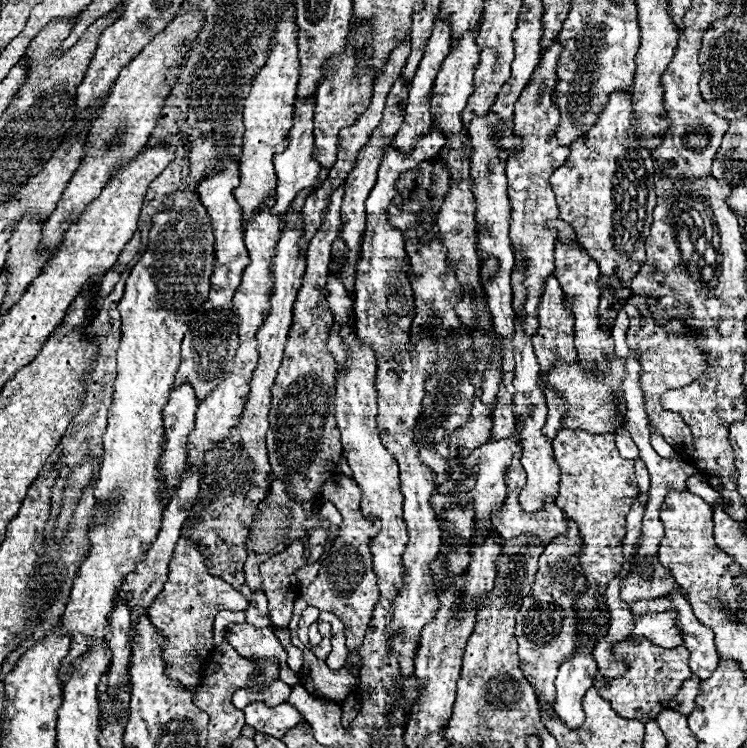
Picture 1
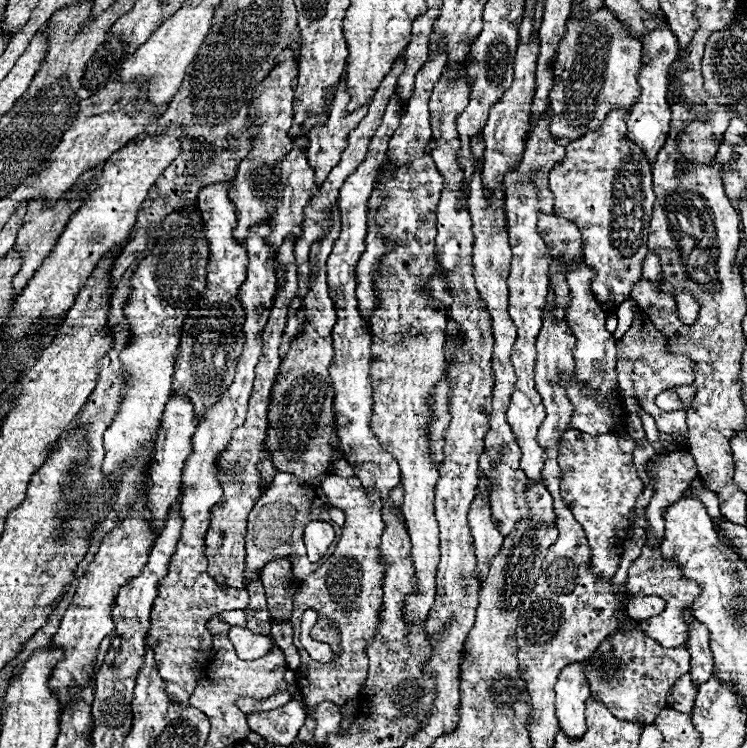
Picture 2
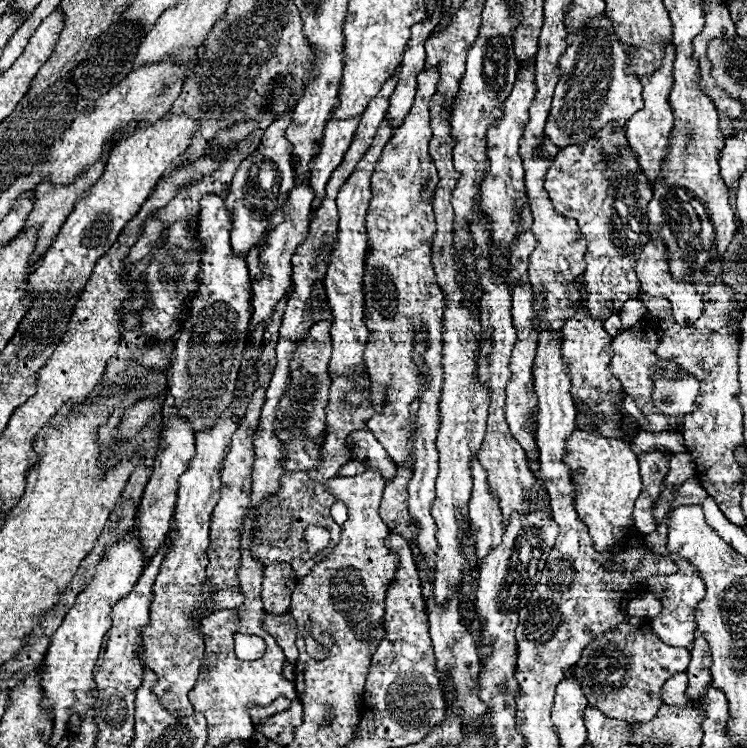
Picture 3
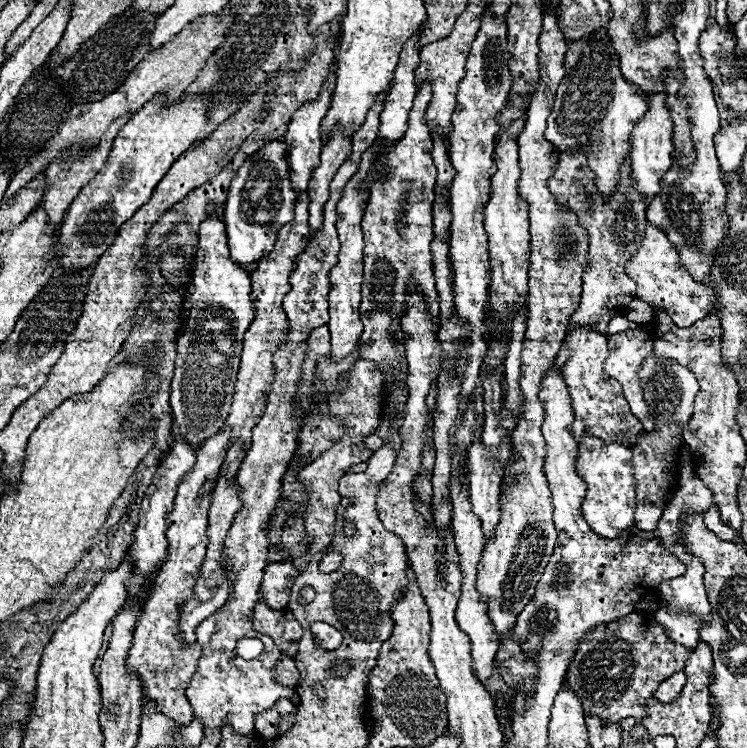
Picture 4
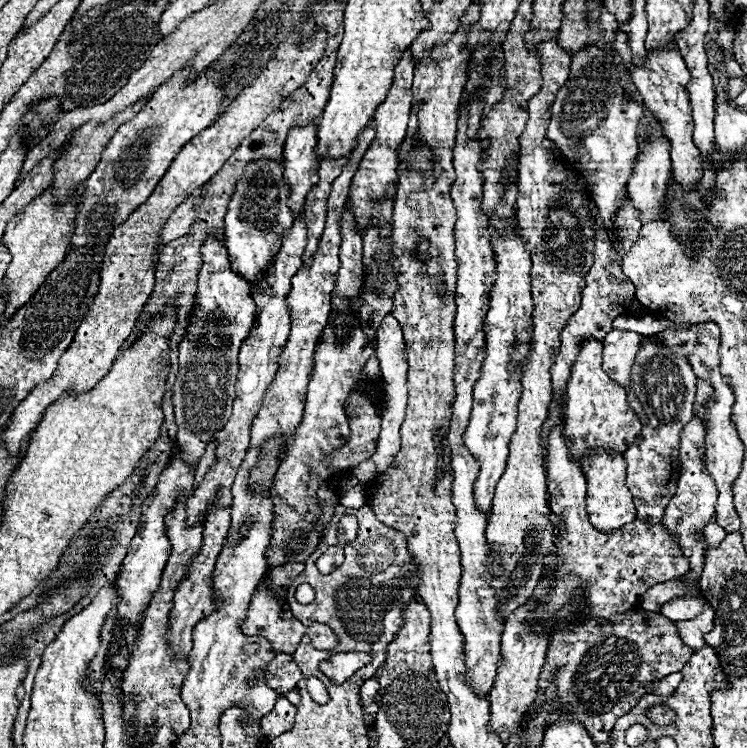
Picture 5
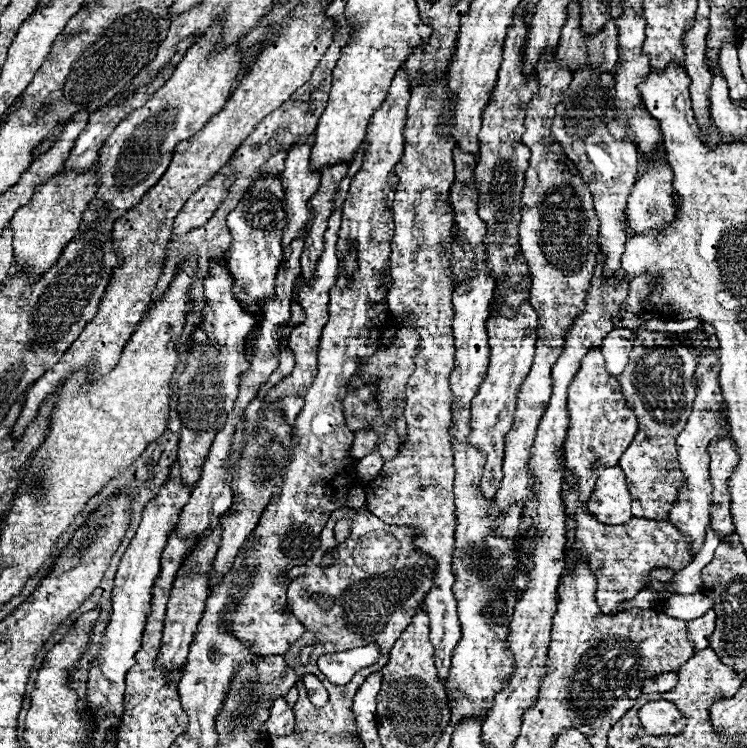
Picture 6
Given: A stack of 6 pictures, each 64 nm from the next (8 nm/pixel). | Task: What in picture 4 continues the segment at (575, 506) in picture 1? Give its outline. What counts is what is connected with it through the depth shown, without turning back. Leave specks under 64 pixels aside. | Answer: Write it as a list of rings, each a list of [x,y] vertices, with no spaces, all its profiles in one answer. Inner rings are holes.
[[[582,438],[582,442],[578,444],[576,468],[588,484],[588,492],[582,502],[582,512],[590,528],[602,538],[618,538],[622,530],[634,524],[636,492],[630,458],[630,448],[616,442],[608,444],[600,438]]]

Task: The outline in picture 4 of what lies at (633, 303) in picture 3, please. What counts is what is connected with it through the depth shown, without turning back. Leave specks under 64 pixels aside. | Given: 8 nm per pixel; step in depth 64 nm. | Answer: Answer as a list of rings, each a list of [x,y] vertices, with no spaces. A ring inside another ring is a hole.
[[[636,298],[634,302],[630,302],[626,318],[630,322],[650,322],[652,320],[652,312],[654,312],[654,308],[650,304],[646,304],[646,302]]]

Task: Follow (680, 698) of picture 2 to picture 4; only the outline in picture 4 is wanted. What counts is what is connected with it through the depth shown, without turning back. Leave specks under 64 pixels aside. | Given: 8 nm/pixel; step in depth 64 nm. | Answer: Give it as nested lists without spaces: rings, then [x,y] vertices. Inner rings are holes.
[[[684,672],[672,674],[670,678],[666,678],[658,686],[658,690],[654,690],[654,698],[658,698],[660,702],[672,702],[672,700],[676,700],[678,694],[680,694],[680,690],[682,690],[682,686],[684,686],[684,682],[686,682]]]

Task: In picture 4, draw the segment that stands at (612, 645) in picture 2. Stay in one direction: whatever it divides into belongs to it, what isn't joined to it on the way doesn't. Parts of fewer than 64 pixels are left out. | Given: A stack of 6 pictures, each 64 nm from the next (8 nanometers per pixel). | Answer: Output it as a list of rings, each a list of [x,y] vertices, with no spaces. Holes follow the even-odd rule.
[[[632,612],[626,620],[620,618],[618,622],[598,626],[582,638],[572,658],[574,662],[566,670],[564,686],[578,694],[584,714],[594,714],[604,722],[620,722],[628,716],[640,720],[646,716],[644,704],[652,698],[652,692],[670,674],[684,670],[688,656],[690,650],[670,642],[662,626],[654,622],[652,612]]]

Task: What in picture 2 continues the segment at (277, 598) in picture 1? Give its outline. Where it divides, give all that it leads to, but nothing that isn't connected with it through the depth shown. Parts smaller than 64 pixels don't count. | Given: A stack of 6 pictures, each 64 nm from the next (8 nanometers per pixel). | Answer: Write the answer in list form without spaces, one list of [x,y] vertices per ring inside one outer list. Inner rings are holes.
[[[278,558],[260,570],[264,584],[264,596],[268,602],[268,612],[274,620],[290,620],[292,616],[292,596],[298,588],[298,580],[292,576],[290,560]]]

